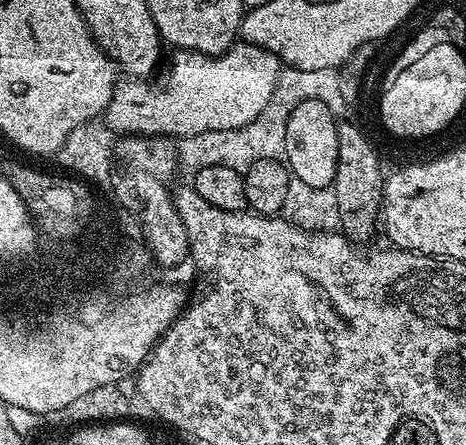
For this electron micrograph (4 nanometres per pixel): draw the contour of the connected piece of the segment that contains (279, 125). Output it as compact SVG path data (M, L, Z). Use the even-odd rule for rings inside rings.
M283 67L278 75L276 90L268 100L268 106L246 128L236 130L205 131L202 134L181 137L176 144L176 156L179 163L190 172L204 169L207 166L228 166L245 175L253 162L260 160L282 160L286 154L287 120L292 110L300 102L318 100L324 102L335 116L342 116L348 108L340 89L338 68L328 67L321 70L300 70Z

